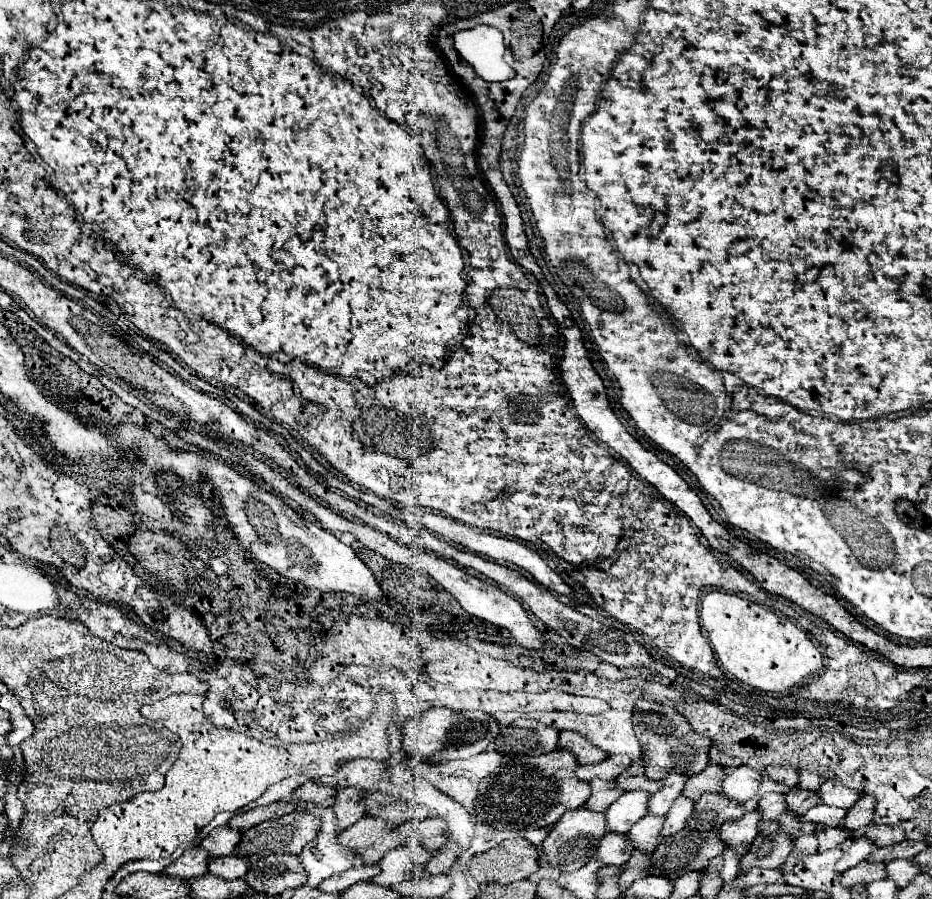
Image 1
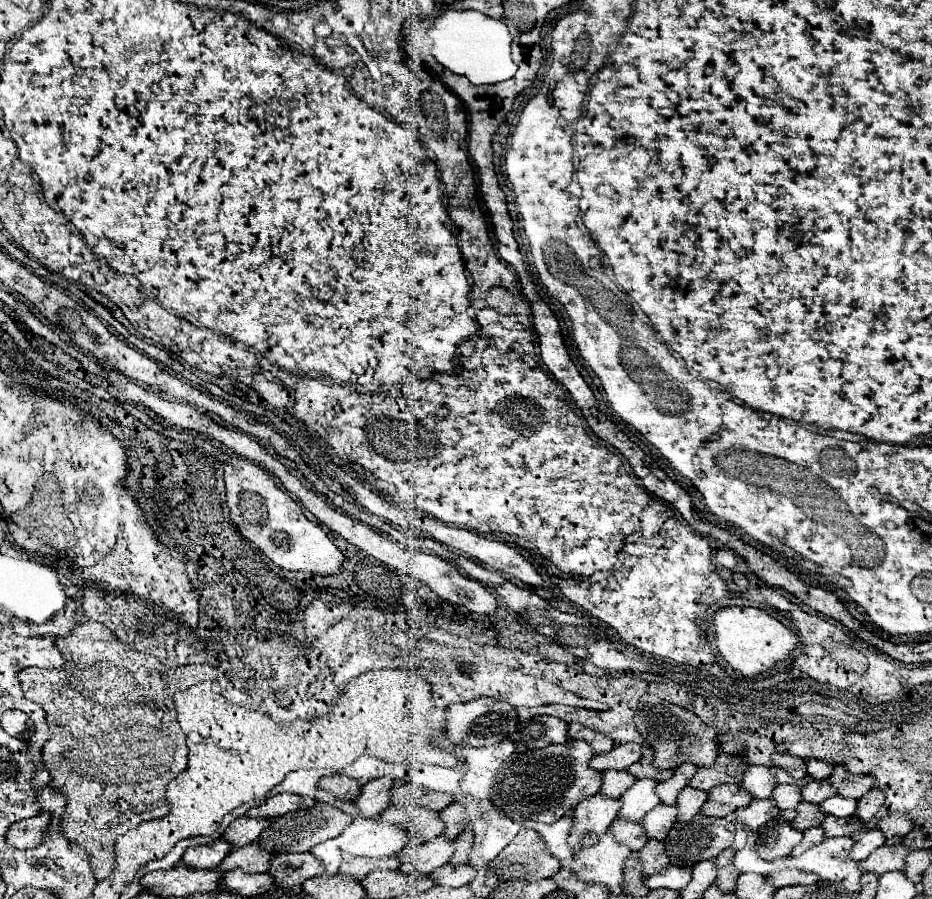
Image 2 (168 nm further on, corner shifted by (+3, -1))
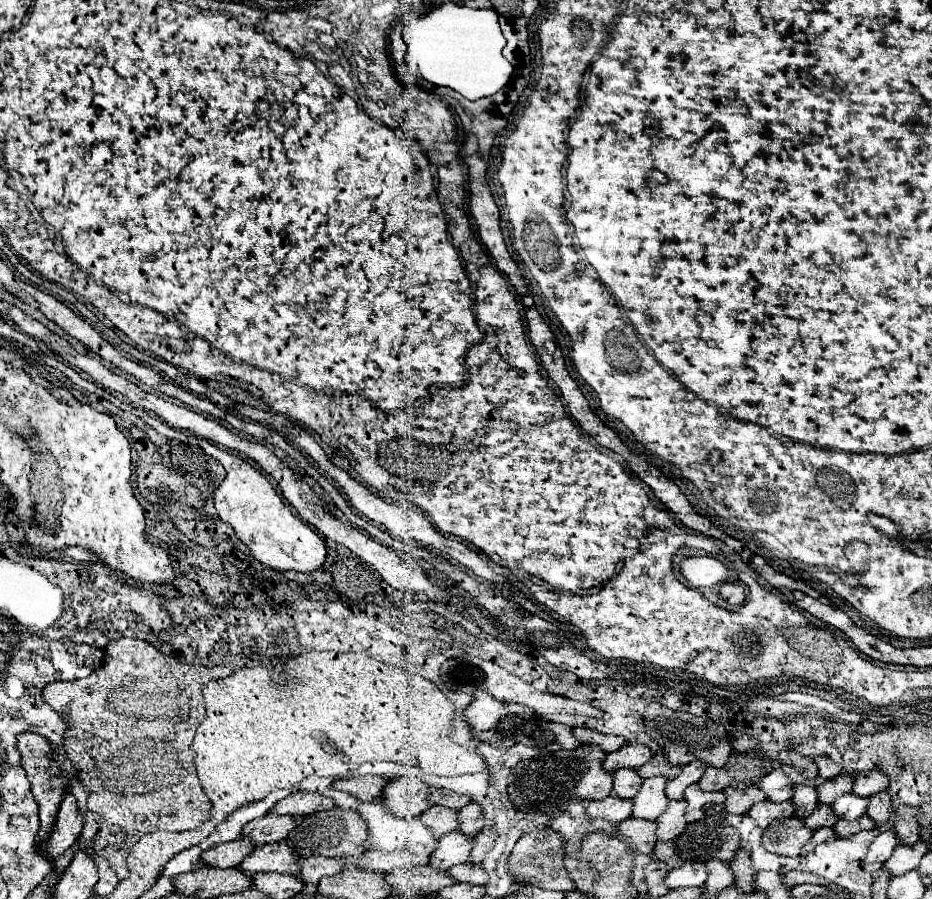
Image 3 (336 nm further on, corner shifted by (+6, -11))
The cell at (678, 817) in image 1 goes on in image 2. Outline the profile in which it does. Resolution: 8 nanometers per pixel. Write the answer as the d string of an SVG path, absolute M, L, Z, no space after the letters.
M684 787L678 795L678 821L692 819L706 801L708 801L708 791Z

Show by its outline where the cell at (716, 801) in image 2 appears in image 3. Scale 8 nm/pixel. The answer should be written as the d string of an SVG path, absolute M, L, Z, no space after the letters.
M751 785L749 789L733 789L727 787L723 789L723 793L727 795L725 801L725 813L747 813L755 803L765 801L765 795L759 791L757 785Z

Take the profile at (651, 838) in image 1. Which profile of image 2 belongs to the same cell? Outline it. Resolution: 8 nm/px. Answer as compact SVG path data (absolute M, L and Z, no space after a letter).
M658 803L656 809L652 809L650 813L644 815L642 823L644 823L644 829L646 829L646 835L650 839L666 839L668 831L672 829L674 821L676 821L676 813L678 813L678 807L676 805L664 805L664 803Z

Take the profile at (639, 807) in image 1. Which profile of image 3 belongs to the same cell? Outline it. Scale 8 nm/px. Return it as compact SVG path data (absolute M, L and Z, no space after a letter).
M653 777L643 781L639 793L633 797L633 817L655 821L665 811L665 783L665 777Z

